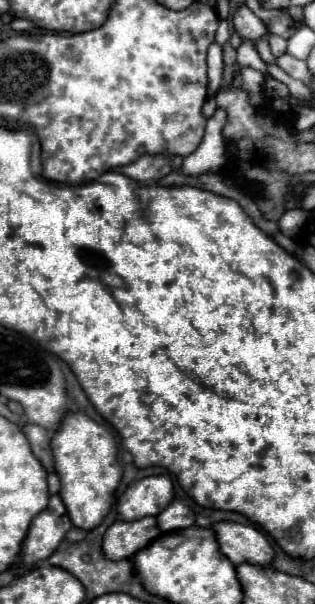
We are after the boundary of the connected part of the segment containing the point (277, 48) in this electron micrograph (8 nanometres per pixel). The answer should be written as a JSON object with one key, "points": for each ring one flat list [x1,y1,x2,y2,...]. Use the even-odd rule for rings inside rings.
{"points":[[270,34,270,36,268,36,268,42,270,42,270,50,272,50,274,56,282,56,282,54,286,54,286,46,288,46,288,42,286,42,284,38]]}

